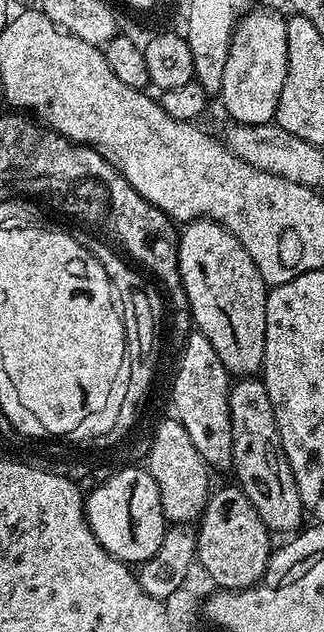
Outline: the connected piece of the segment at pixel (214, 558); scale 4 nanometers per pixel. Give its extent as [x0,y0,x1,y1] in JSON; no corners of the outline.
[196,485,272,592]

